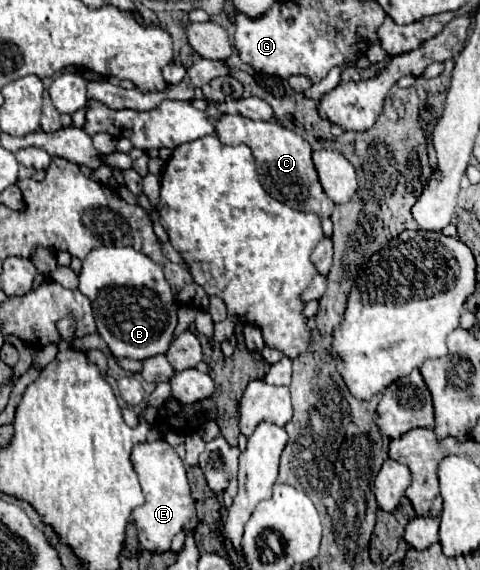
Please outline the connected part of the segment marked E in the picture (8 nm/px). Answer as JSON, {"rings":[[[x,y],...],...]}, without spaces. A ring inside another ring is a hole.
{"rings":[[[166,440],[136,444],[130,460],[140,478],[140,486],[146,498],[146,502],[132,512],[132,518],[138,526],[140,548],[148,552],[168,552],[172,538],[182,532],[184,522],[196,518],[184,462],[178,458],[176,450]]]}

